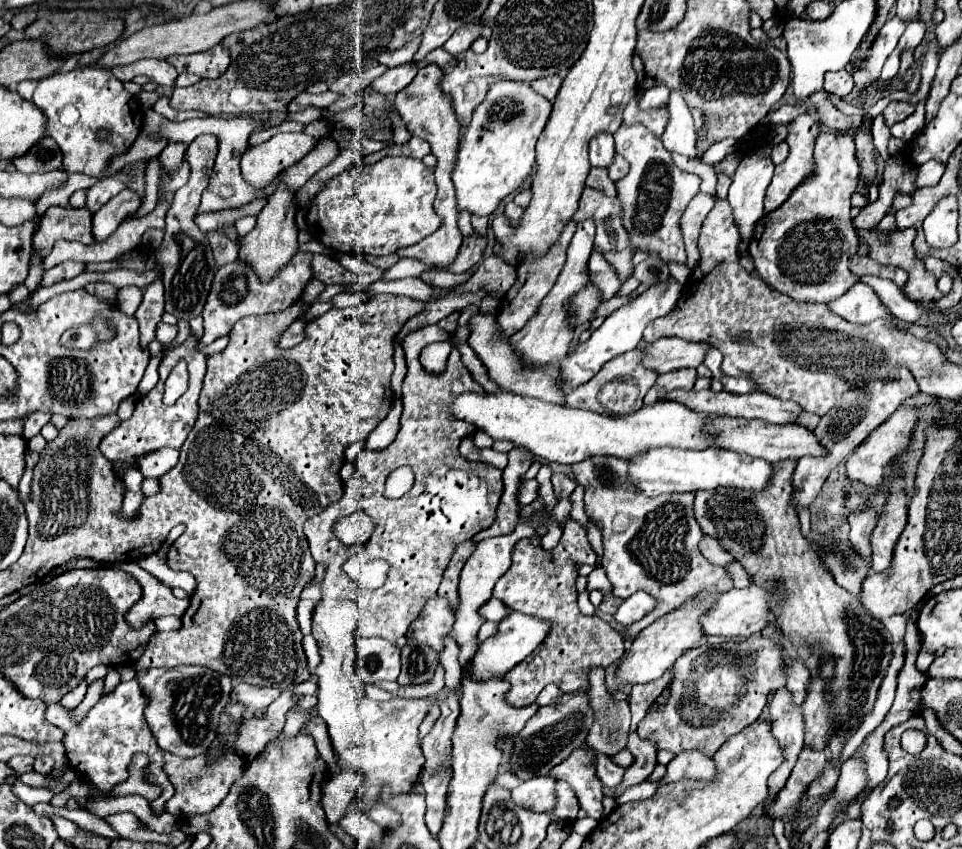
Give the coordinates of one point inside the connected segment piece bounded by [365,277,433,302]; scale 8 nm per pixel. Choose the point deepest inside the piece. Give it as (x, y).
(412, 287)

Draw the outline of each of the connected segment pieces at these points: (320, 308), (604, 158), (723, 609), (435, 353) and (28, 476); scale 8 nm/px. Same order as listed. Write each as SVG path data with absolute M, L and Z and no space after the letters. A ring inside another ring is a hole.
M315 302L315 304L305 312L305 320L315 320L317 316L321 316L321 314L329 312L331 308L333 308L333 304L331 304L331 302Z
M599 134L597 138L593 138L593 142L589 144L591 166L609 168L613 164L613 156L615 156L615 146L611 134Z
M751 584L749 588L743 588L743 590L733 588L729 592L723 592L719 596L719 600L707 610L707 614L703 614L699 618L701 632L705 636L725 636L725 638L737 638L737 636L747 638L751 634L761 632L765 628L765 624L769 624L769 620L771 620L769 596L771 596L771 592L763 590L757 584Z
M437 342L437 344L429 344L423 352L421 352L421 364L423 368L427 368L429 372L441 372L445 368L445 362L449 358L451 352L451 344L449 342Z
M26 469L18 486L19 497L23 504L25 504L31 492L32 479L33 479L33 470Z

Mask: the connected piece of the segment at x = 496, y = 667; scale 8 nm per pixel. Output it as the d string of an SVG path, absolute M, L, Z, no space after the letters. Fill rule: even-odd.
M511 612L505 620L499 622L499 634L487 638L471 666L469 666L469 672L471 672L471 678L491 678L491 676L503 676L507 674L513 666L517 666L521 660L525 660L549 634L551 630L551 622L549 620L543 620L543 618L535 618L535 616L527 616L527 614L519 614L519 612Z

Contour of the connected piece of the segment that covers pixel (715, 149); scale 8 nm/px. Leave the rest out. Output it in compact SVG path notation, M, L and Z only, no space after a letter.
M727 138L727 140L715 142L715 144L703 154L703 160L705 160L707 164L715 164L715 162L721 162L727 154L733 154L735 150L737 150L737 140Z

